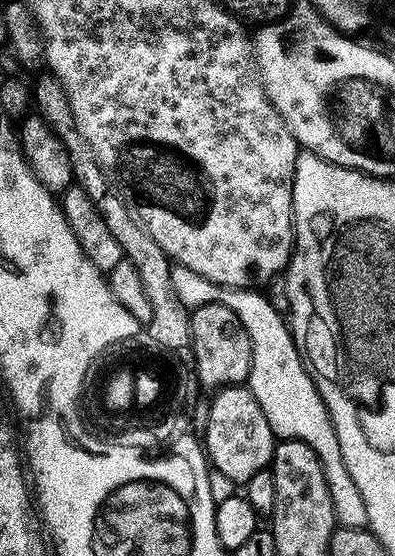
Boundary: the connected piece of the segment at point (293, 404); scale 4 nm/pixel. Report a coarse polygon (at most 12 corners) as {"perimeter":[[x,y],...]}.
{"perimeter":[[172,264],[185,306],[229,307],[245,385],[276,438],[311,448],[336,522],[366,522],[331,416],[282,317],[254,288]]}

